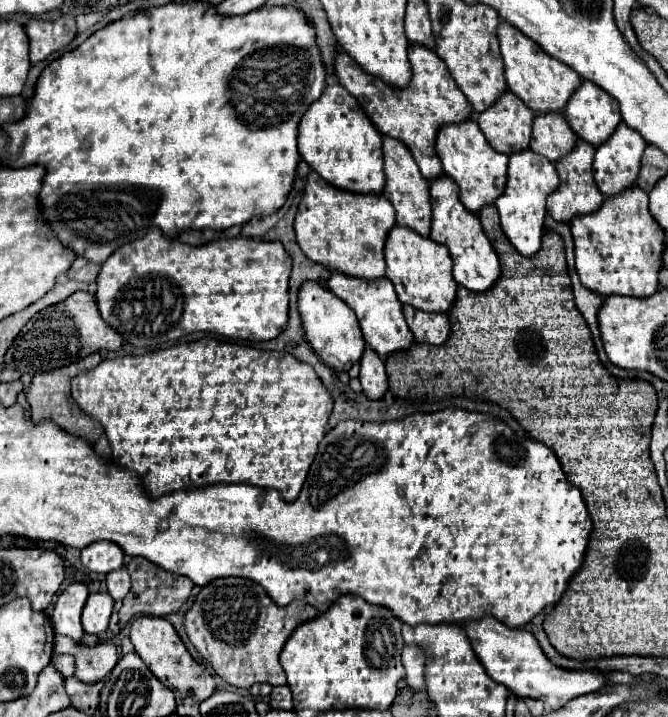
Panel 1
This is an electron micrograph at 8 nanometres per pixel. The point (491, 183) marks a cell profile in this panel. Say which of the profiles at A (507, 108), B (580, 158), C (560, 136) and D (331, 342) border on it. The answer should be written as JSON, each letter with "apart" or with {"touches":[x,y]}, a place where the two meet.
{"A":{"touches":[487,140]},"B":"apart","C":"apart","D":"apart"}

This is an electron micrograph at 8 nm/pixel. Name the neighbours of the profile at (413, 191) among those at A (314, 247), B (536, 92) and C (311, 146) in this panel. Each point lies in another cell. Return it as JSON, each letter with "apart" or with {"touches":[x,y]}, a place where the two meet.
{"A":{"touches":[392,206]},"B":"apart","C":{"touches":[383,164]}}

